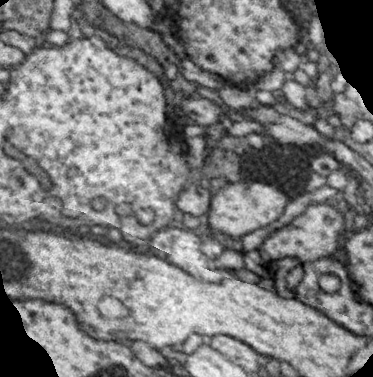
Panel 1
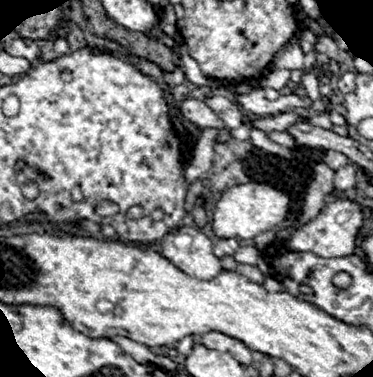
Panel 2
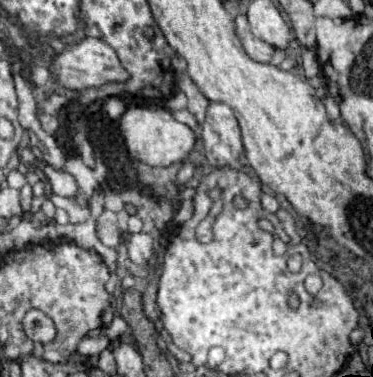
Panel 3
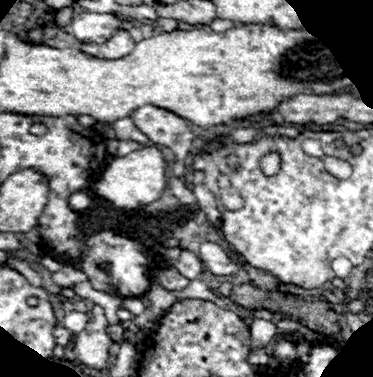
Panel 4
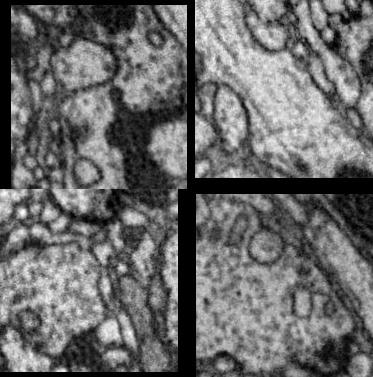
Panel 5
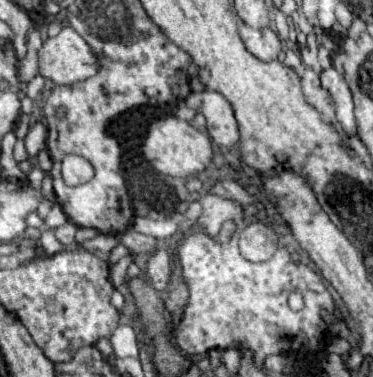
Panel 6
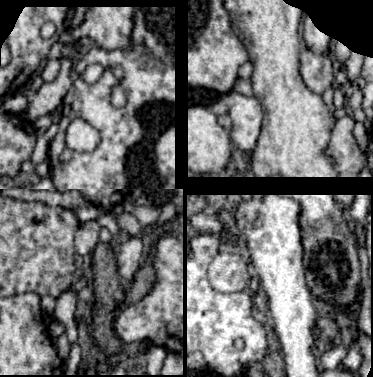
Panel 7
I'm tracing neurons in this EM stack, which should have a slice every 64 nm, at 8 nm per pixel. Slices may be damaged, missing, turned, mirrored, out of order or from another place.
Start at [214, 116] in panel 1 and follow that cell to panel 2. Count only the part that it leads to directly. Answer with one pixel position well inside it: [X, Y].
[196, 112]

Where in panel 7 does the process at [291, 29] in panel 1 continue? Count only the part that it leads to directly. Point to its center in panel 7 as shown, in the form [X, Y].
[27, 247]

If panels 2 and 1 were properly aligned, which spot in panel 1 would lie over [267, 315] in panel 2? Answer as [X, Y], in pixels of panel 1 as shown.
[273, 321]

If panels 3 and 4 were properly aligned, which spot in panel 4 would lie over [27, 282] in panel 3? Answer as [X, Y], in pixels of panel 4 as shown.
[168, 372]

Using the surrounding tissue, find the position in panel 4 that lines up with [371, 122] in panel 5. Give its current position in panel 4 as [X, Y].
[246, 13]

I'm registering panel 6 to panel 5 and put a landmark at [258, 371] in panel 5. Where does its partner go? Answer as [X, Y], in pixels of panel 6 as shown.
[249, 366]

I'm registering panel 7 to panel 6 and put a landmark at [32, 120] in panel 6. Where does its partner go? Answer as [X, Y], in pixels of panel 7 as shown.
[60, 70]

